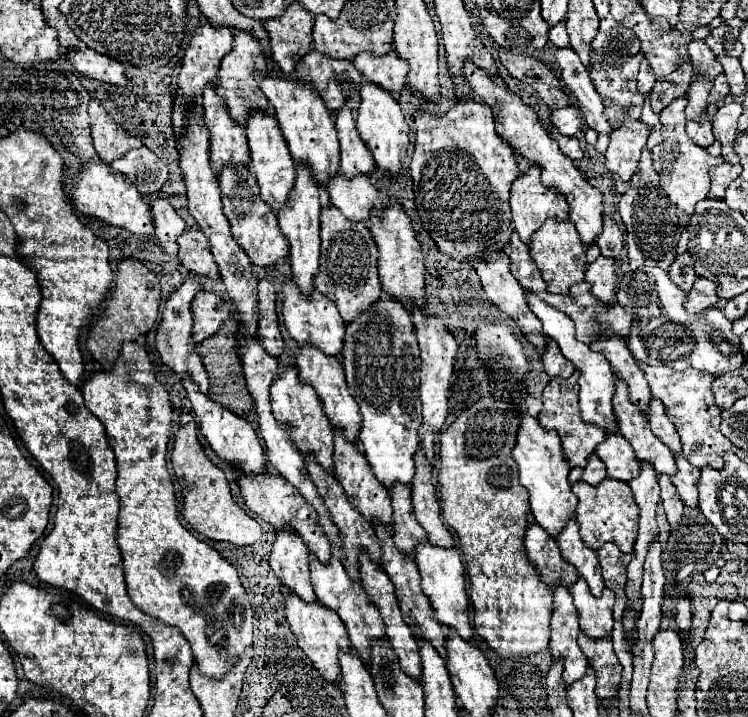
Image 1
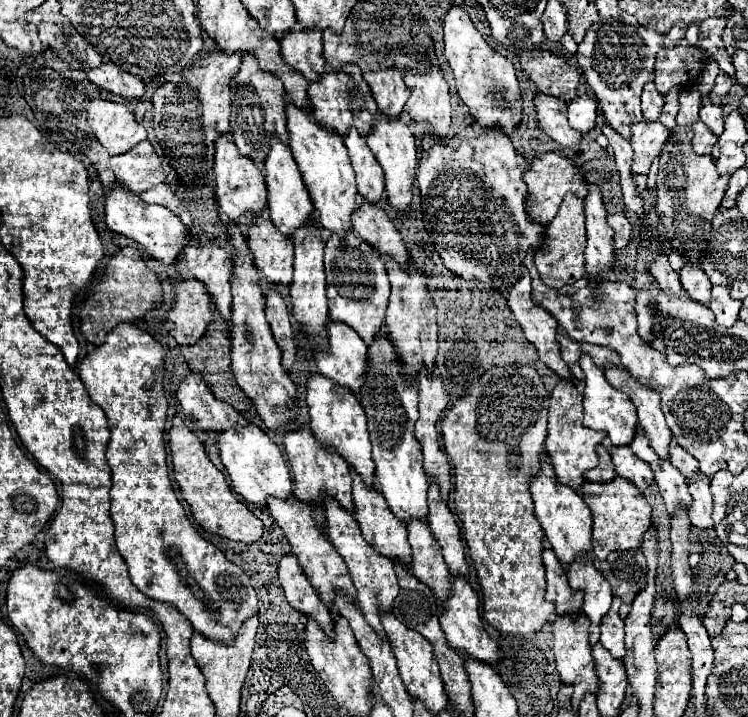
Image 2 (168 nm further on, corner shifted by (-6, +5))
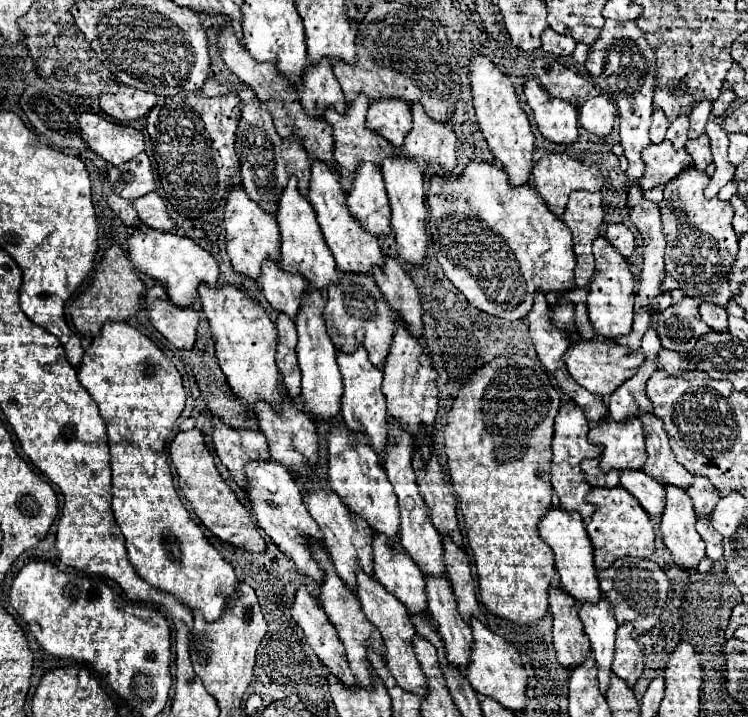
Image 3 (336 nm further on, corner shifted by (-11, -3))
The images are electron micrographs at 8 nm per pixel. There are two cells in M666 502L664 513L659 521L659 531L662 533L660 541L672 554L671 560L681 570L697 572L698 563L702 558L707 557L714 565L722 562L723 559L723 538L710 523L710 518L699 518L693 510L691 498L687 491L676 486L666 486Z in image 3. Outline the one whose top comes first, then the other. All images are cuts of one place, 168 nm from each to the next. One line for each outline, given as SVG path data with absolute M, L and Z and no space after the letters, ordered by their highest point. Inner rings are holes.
M666 486L666 502L664 513L659 521L659 531L662 533L660 541L672 554L671 560L681 570L697 572L698 563L705 557L705 542L696 530L697 516L693 510L691 498L687 491L676 486Z
M699 518L696 521L696 530L705 542L705 557L712 560L714 565L722 562L723 559L723 538L710 523L710 518Z

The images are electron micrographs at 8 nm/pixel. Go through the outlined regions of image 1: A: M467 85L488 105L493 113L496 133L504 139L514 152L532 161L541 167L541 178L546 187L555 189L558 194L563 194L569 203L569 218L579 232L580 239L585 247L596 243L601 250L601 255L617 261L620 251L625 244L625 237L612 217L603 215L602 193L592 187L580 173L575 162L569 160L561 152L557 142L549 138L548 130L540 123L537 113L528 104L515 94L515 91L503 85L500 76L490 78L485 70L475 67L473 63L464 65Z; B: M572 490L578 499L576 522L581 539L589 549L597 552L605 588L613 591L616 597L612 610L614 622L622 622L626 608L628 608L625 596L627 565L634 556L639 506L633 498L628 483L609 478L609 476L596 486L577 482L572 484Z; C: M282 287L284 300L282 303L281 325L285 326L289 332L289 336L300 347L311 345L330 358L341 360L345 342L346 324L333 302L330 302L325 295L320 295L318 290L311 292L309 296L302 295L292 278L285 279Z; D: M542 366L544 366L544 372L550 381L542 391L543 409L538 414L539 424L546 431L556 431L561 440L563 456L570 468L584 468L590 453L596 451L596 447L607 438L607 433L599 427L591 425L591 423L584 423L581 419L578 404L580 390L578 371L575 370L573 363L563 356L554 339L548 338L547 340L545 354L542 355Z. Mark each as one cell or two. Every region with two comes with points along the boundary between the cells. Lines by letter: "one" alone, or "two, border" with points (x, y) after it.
A: two, border (604, 216), (600, 234), (595, 239), (596, 242)
B: two, border (596, 551), (605, 542), (609, 541), (622, 552), (632, 553)
C: one
D: two, border (576, 370), (568, 377), (555, 376), (550, 378)

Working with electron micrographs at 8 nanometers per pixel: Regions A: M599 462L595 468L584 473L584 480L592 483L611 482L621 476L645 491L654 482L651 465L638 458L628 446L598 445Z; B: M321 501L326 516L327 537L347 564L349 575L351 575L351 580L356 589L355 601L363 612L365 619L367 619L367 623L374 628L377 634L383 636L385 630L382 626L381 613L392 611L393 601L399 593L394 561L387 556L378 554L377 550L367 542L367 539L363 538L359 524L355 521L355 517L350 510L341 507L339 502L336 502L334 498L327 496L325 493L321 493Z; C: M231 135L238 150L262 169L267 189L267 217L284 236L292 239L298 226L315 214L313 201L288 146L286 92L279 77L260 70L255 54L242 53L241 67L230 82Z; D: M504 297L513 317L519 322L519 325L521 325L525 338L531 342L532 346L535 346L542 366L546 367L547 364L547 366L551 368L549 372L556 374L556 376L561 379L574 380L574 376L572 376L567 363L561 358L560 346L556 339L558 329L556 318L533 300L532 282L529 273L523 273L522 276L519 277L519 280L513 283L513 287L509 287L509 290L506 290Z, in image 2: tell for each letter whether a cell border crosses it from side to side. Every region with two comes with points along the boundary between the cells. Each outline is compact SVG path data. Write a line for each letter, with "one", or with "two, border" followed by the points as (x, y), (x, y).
A: two, border (607, 446), (606, 448), (616, 475)
B: one
C: two, border (287, 145), (274, 137), (268, 143), (262, 168)
D: one

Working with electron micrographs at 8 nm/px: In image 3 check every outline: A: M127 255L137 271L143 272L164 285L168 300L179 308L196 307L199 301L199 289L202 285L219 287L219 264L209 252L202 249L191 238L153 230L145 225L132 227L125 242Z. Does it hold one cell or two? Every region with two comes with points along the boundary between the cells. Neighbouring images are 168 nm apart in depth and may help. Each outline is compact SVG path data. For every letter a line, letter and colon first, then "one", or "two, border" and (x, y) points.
A: one

